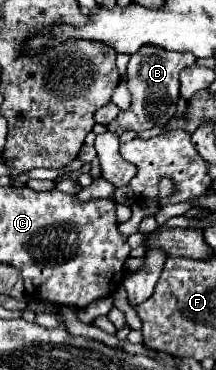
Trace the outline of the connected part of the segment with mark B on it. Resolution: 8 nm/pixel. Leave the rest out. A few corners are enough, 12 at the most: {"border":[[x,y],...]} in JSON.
{"border":[[143,45],[131,55],[131,107],[107,129],[145,131],[177,111],[191,53]]}

